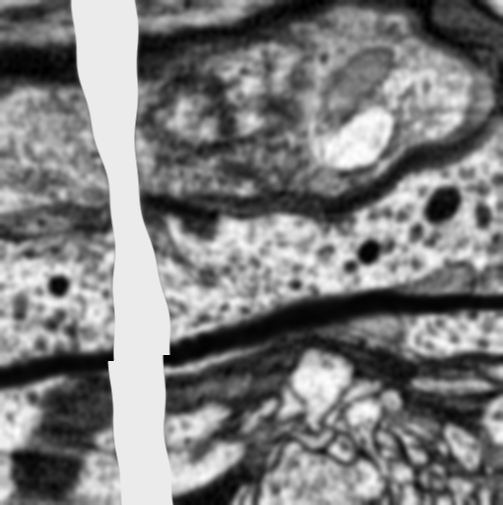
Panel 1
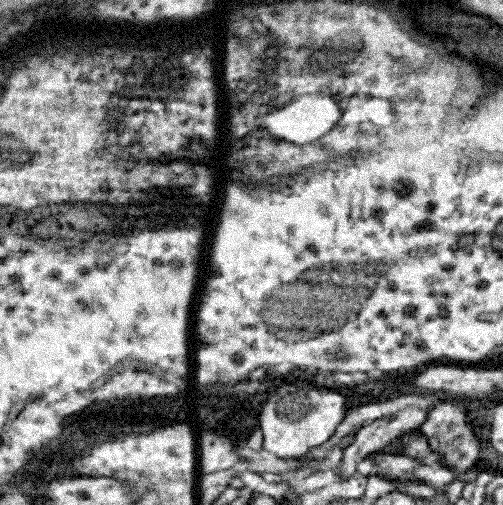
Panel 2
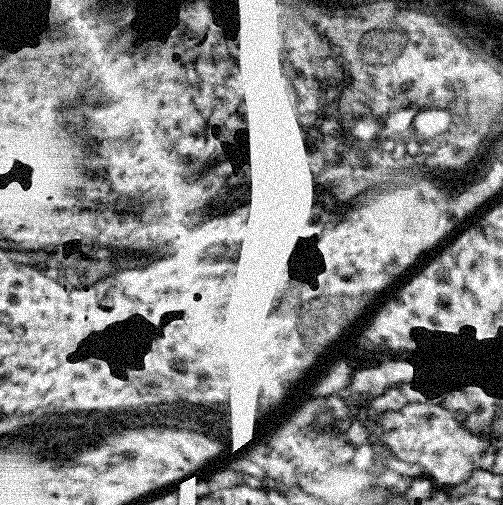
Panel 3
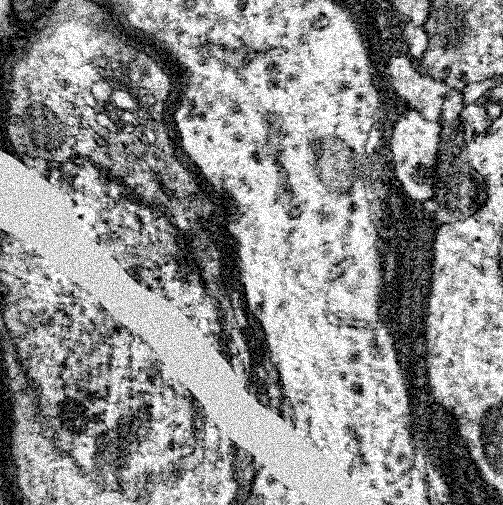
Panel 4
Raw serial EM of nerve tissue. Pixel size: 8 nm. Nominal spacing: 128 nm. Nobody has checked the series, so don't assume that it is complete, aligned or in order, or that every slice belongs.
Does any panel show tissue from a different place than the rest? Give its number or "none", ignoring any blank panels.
none

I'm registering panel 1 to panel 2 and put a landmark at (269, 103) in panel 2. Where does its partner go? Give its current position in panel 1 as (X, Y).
(329, 128)

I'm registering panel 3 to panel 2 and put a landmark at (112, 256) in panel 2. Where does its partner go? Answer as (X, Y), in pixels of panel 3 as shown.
(103, 274)

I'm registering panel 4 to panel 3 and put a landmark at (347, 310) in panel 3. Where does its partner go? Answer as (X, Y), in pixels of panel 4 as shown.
(315, 167)

